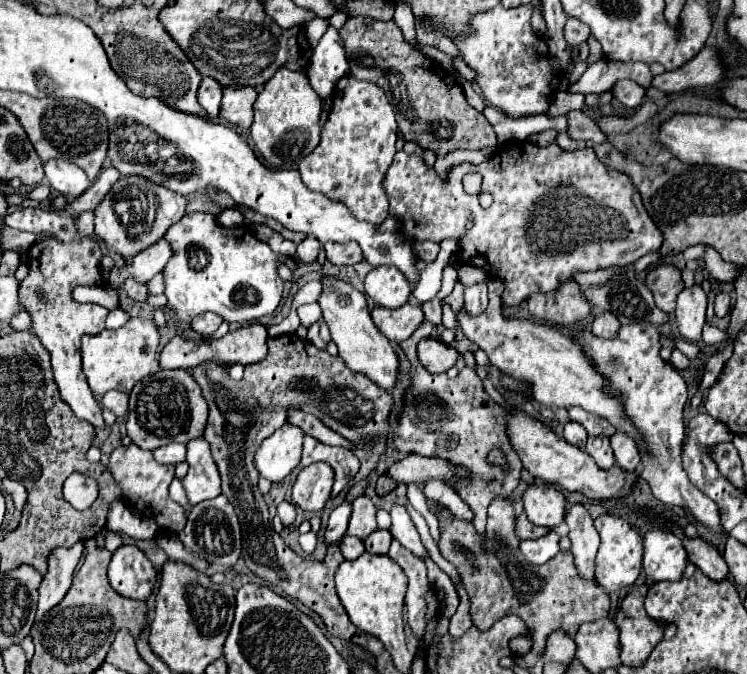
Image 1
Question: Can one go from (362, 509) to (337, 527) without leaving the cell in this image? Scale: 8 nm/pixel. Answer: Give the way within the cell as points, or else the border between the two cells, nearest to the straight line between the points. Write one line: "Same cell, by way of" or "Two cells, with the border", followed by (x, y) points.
Two cells, with the border (347, 534), (349, 521), (352, 515), (352, 502)

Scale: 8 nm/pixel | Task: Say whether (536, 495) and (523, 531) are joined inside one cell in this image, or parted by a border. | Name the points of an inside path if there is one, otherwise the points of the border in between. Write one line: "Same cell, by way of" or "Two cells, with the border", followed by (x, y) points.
Two cells, with the border (524, 512), (525, 515), (527, 515), (527, 519), (529, 519), (529, 521), (533, 523), (533, 525), (538, 525), (541, 527), (550, 527), (553, 529)

